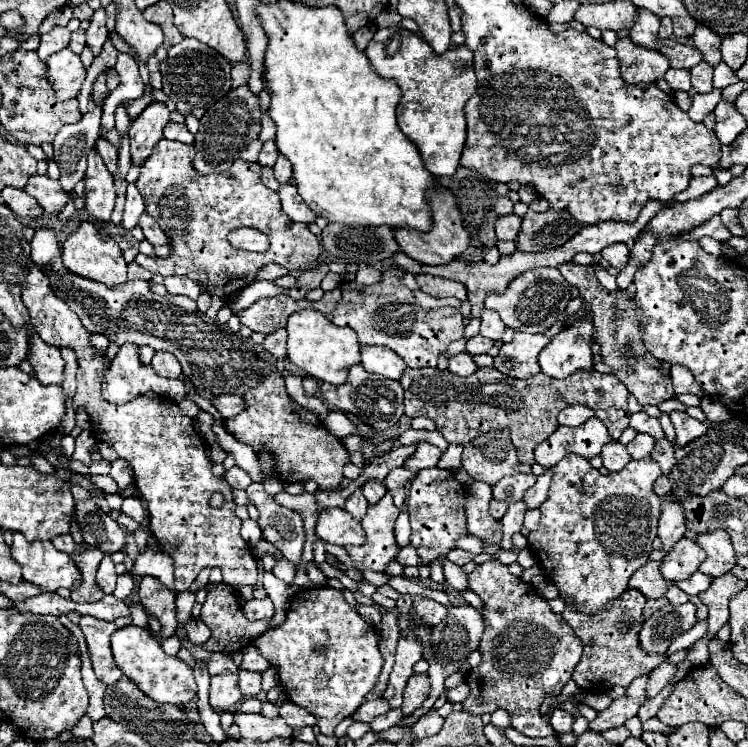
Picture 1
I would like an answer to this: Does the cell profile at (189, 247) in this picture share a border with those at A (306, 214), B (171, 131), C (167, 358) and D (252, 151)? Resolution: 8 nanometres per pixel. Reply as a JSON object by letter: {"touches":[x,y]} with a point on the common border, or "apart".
{"A":{"touches":[286,214]},"B":{"touches":[178,141]},"C":"apart","D":{"touches":[248,161]}}

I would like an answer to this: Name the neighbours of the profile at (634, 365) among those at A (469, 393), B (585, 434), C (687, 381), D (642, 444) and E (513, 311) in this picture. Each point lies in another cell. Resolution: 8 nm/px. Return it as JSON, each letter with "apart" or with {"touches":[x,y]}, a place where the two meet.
{"A":{"touches":[621,382]},"B":"apart","C":{"touches":[671,380]},"D":"apart","E":{"touches":[563,277]}}

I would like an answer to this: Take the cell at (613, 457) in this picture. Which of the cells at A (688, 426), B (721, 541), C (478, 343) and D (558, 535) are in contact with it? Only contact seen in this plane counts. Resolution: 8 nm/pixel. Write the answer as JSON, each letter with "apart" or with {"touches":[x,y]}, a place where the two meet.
{"A":"apart","B":"apart","C":"apart","D":{"touches":[622,468]}}

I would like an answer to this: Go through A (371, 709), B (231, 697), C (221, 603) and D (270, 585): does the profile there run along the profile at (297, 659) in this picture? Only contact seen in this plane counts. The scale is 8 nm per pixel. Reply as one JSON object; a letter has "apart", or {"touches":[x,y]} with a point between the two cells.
{"A":{"touches":[357,708]},"B":"apart","C":{"touches":[259,635]},"D":{"touches":[287,610]}}

